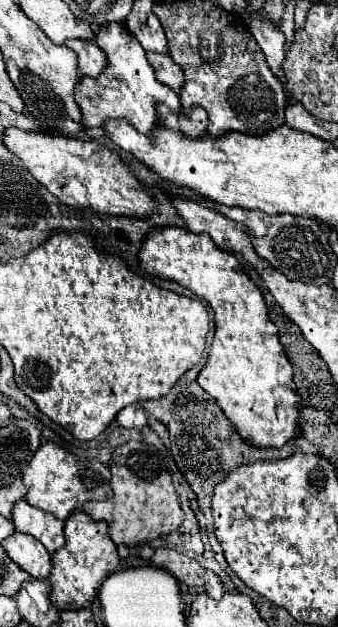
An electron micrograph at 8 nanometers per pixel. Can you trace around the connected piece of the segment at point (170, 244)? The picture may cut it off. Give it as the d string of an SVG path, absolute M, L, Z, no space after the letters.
M159 228L153 234L149 234L143 242L139 258L141 258L141 268L147 274L173 280L189 288L199 298L209 302L215 312L215 336L207 364L197 376L197 384L219 402L223 414L227 414L227 420L235 426L235 432L247 444L255 448L285 446L297 434L299 426L299 396L295 394L293 368L287 362L285 350L279 342L277 326L269 320L261 290L249 280L237 258L231 252L219 250L211 240L211 236L193 234L183 228Z

